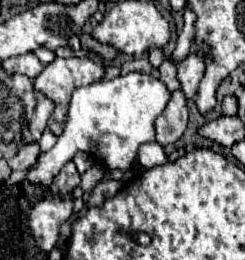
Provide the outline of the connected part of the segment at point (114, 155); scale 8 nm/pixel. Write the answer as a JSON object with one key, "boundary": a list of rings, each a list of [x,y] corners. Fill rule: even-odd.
{"boundary":[[[130,72],[114,80],[100,80],[74,90],[64,134],[58,136],[58,142],[52,150],[38,156],[36,164],[28,170],[26,180],[42,186],[50,184],[60,168],[72,160],[76,150],[84,150],[90,156],[102,158],[110,170],[130,170],[138,158],[138,146],[142,142],[154,141],[154,120],[162,114],[168,100],[168,88],[160,80],[140,72]]]}

